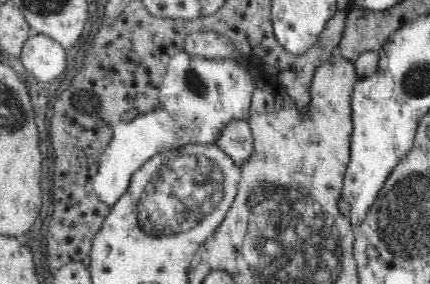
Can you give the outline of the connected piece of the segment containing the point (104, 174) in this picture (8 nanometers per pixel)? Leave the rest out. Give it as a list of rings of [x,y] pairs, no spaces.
[[[184,51],[174,53],[167,64],[162,85],[162,106],[148,116],[134,117],[113,128],[112,139],[101,156],[97,175],[92,181],[96,198],[108,206],[116,204],[120,196],[128,191],[132,174],[152,156],[160,154],[162,146],[172,148],[186,144],[215,144],[226,121],[234,117],[248,121],[253,91],[253,80],[240,62],[203,59]]]

